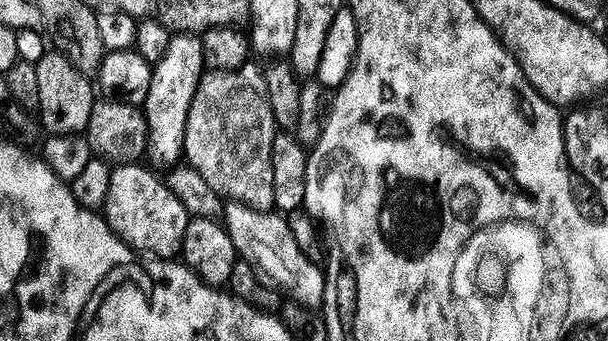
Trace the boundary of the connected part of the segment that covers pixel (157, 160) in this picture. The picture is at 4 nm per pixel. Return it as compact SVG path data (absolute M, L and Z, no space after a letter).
M196 36L173 37L166 57L155 65L150 94L147 95L142 109L148 138L146 156L147 159L150 158L149 165L153 169L171 171L185 157L187 120L205 70L203 41Z

